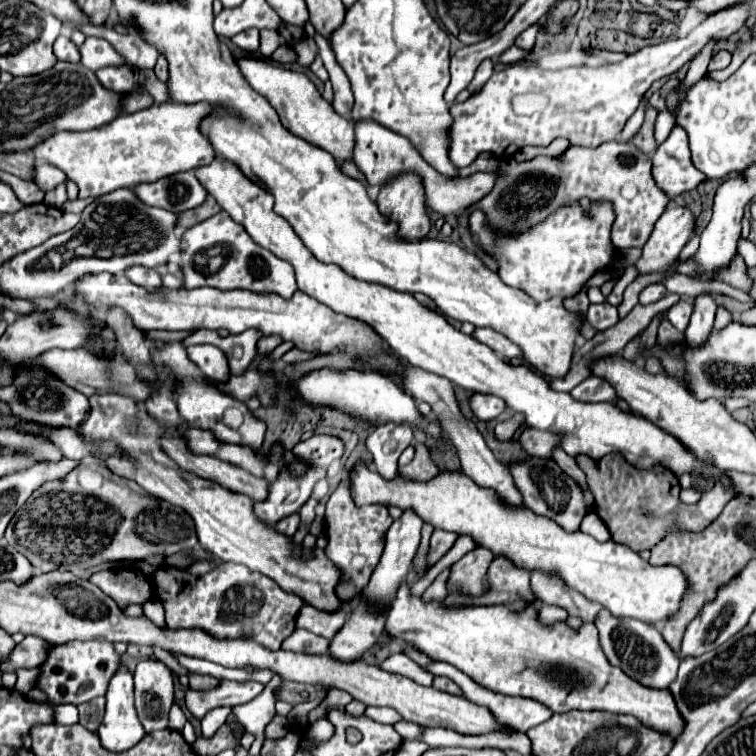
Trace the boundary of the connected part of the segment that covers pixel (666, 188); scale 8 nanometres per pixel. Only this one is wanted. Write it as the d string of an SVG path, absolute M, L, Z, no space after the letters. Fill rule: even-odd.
M675 126L665 144L661 144L653 156L653 180L669 196L669 200L693 190L705 180L705 174L691 162L687 132Z

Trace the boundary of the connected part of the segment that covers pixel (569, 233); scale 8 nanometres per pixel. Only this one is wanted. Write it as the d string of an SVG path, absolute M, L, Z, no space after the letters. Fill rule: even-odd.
M593 202L591 218L583 214L579 204L569 204L553 212L537 228L531 228L529 232L517 236L497 236L497 232L493 232L493 228L485 224L485 214L473 212L469 216L469 232L473 236L479 236L475 240L499 262L499 276L505 284L521 288L535 300L563 300L567 296L575 296L587 282L587 278L593 272L603 270L615 256L615 248L609 238L611 222L611 206Z

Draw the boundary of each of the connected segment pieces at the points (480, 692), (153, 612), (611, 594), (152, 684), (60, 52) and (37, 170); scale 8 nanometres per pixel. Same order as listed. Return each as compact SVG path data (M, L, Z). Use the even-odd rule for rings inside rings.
M435 662L435 664L429 664L429 666L425 666L425 668L431 670L435 676L441 674L441 676L447 676L447 678L455 680L455 682L461 686L461 690L465 692L465 698L467 698L467 700L477 702L477 704L481 704L481 706L487 706L491 712L495 712L495 716L497 716L505 726L509 726L515 732L526 733L530 728L541 724L541 722L545 722L545 720L549 720L549 716L553 714L545 704L541 704L541 702L537 702L537 700L533 700L533 698L505 696L505 694L493 692L493 690L489 690L489 688L483 688L481 684L477 684L475 680L471 680L465 672L457 670L453 664L447 664L447 662Z
M151 598L145 606L143 606L143 610L145 610L145 616L155 624L155 626L161 626L161 628L167 628L167 624L165 624L165 608L163 608L163 604L157 600L157 598Z
M359 460L351 470L349 490L357 506L383 504L413 510L425 524L457 536L469 536L477 546L511 560L517 568L555 574L567 588L581 592L591 602L599 602L615 618L637 618L649 624L665 622L679 612L681 600L689 590L689 580L681 568L669 564L653 566L615 540L599 542L581 530L567 532L547 516L503 502L497 492L475 484L459 470L441 470L427 482L411 480L403 474L385 480L371 464Z
M143 660L135 668L135 710L145 732L167 728L167 714L173 704L173 672L161 660Z
M59 36L53 44L53 52L57 56L57 60L65 60L65 62L79 62L79 48L67 38L67 36Z
M37 162L35 168L33 168L33 182L43 190L43 192L49 192L53 188L57 188L59 184L63 184L67 180L67 176L59 170L59 168L53 168L51 164L41 164Z

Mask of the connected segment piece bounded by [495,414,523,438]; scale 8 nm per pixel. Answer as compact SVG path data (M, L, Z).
M513 414L513 418L511 418L511 420L499 422L499 424L495 426L495 436L497 436L497 438L511 438L511 436L513 436L513 432L517 430L517 426L519 426L519 424L523 424L521 416Z

